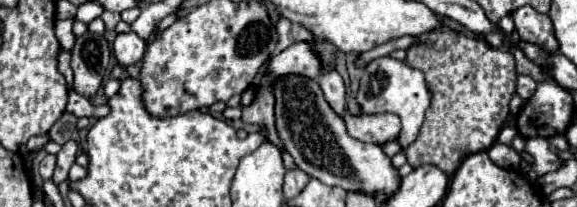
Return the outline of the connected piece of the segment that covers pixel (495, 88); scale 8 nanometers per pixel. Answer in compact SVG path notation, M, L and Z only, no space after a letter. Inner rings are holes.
M443 24L439 32L415 36L415 40L417 42L407 48L405 64L425 74L427 88L431 88L431 106L425 112L425 122L415 142L401 150L401 144L391 140L381 148L389 158L397 152L405 152L411 168L435 164L451 178L467 154L489 150L505 126L517 80L515 58L509 50L491 48L483 36L469 38L447 24Z

